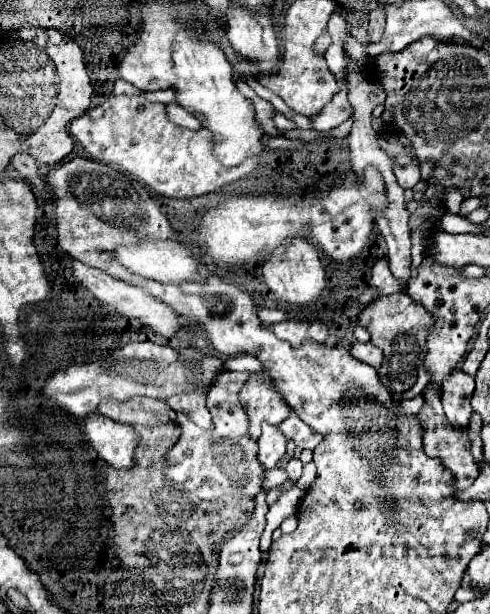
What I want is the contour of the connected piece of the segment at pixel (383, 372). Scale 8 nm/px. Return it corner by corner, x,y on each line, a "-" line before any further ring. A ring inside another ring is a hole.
397,292
391,296
383,296
365,306
359,316
359,324
371,332
371,342
383,350
385,360
379,370
379,380
393,394
403,394
413,388
417,382
417,368
425,358
425,338
427,328
433,324
431,314
417,302
411,300
409,294

